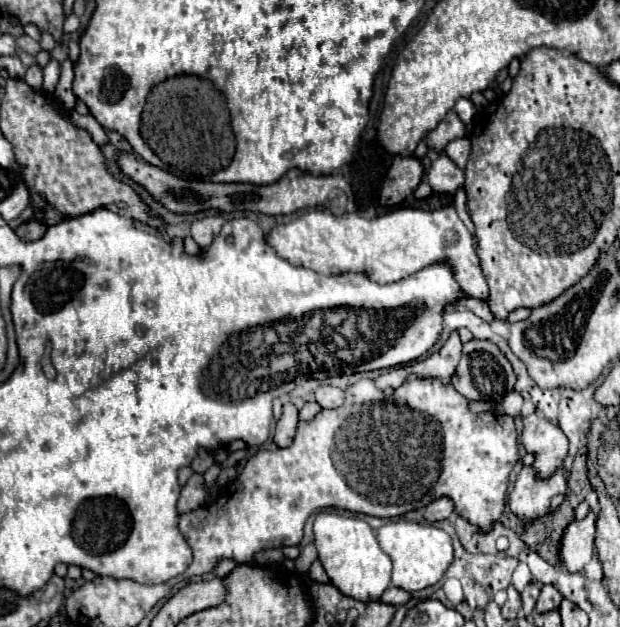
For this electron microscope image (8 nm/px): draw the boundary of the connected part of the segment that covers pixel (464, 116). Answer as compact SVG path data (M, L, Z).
M460 98L460 100L456 102L456 106L454 106L454 112L460 116L460 120L462 120L464 124L468 124L468 122L472 122L472 118L474 118L474 104L472 104L468 98Z

